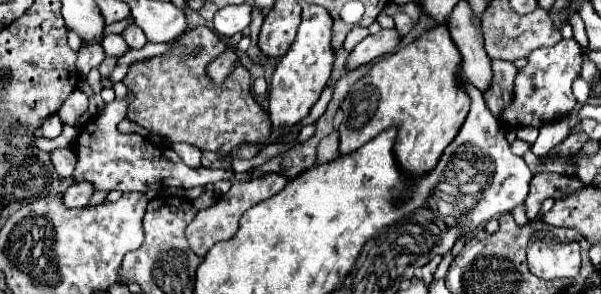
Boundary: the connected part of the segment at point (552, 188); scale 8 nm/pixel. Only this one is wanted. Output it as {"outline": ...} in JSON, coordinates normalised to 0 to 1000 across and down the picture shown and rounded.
{"outline":[[[899,588],[889,595],[885,622],[882,622],[882,656],[875,677],[875,731],[882,752],[889,752],[899,731],[899,704],[902,690],[918,670],[918,677],[932,677],[938,663],[945,663],[948,650],[968,636],[965,609],[958,602],[942,602],[942,595],[928,595],[928,588]]]}

